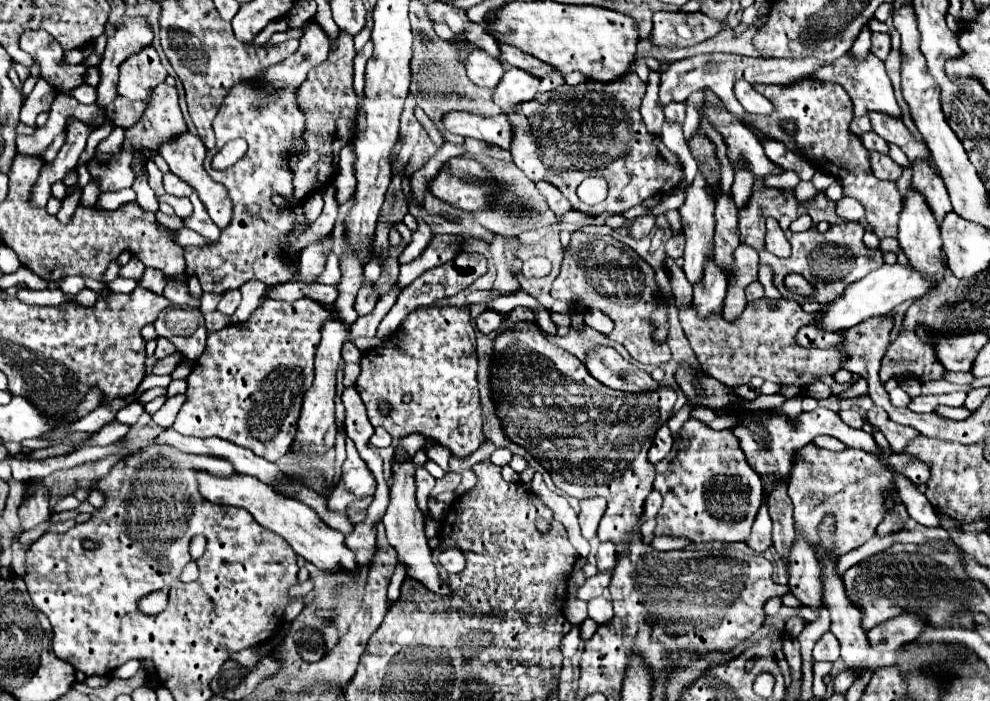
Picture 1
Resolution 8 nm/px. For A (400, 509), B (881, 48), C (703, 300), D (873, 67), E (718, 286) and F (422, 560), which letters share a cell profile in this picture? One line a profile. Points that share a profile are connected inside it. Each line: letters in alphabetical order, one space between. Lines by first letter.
A F
B
C E
D

